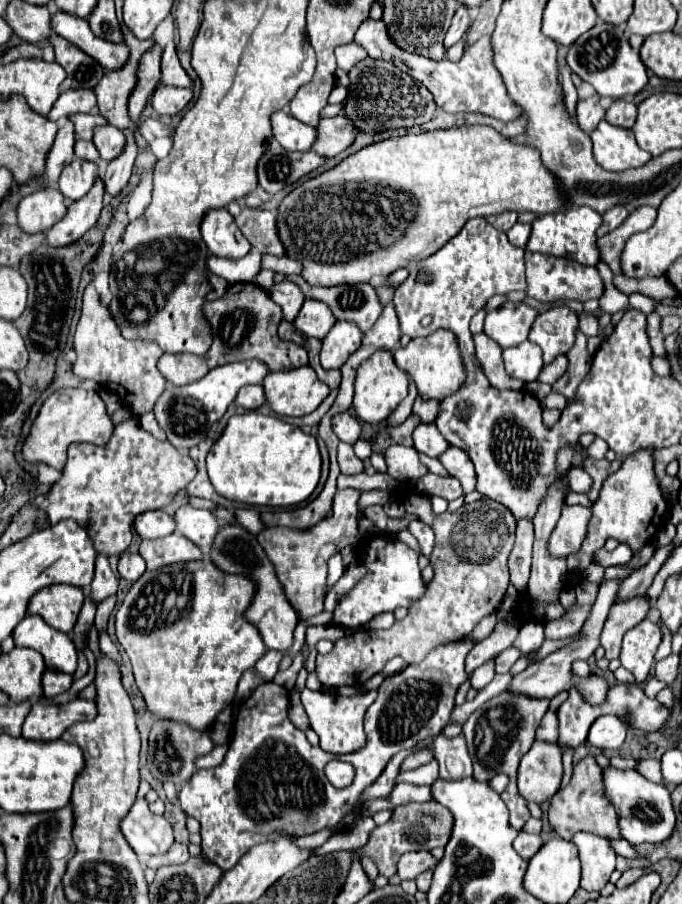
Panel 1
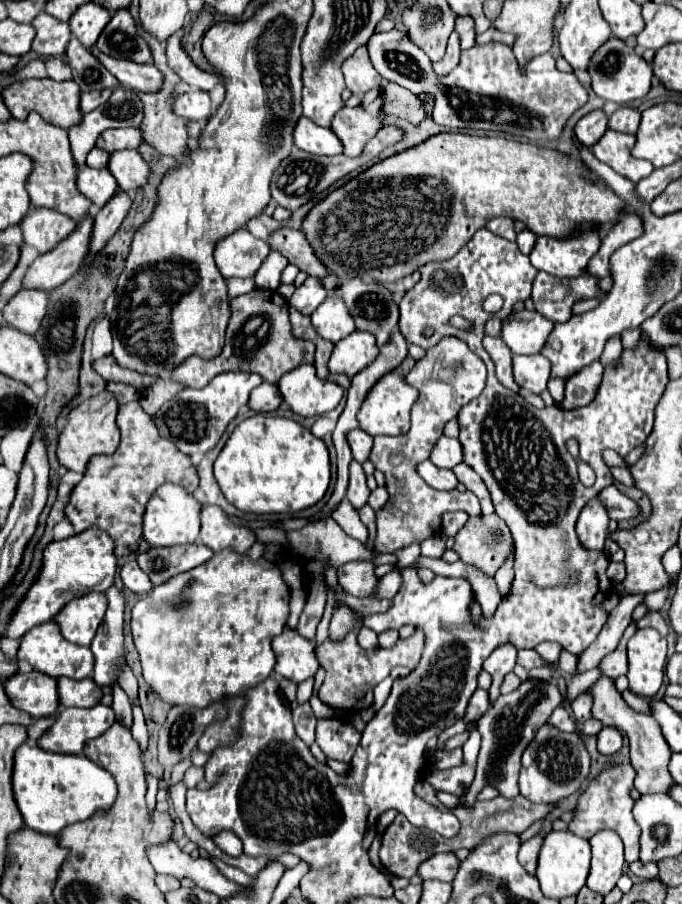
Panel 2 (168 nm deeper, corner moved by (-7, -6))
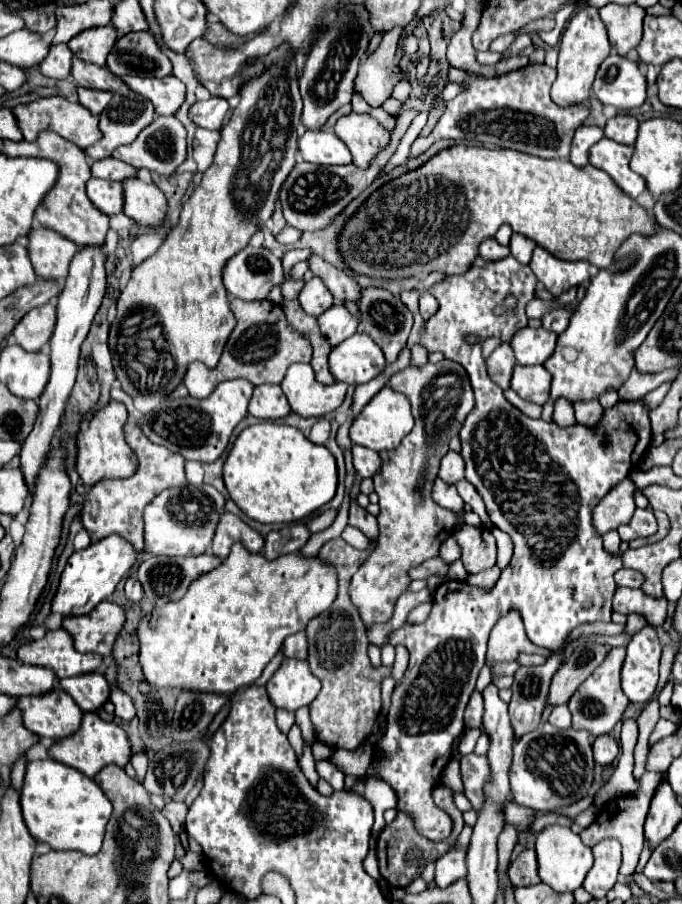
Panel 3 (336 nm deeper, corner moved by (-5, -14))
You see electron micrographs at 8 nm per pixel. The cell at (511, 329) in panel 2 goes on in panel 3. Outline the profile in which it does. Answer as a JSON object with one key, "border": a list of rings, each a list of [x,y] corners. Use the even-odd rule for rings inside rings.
{"border":[[[522,327],[512,335],[510,347],[520,365],[542,365],[554,353],[556,339],[558,335],[544,327]]]}

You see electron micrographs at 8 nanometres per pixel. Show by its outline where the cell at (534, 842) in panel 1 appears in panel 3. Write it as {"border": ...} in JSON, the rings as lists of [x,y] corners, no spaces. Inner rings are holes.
{"border":[[[524,849],[518,859],[512,861],[510,869],[508,869],[510,881],[514,887],[528,887],[528,885],[536,885],[540,883],[538,877],[538,865],[536,865],[536,851],[534,849]]]}

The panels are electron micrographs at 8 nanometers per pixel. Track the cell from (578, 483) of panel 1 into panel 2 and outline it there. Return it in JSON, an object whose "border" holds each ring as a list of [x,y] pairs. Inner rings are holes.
{"border":[[[614,485],[606,487],[598,497],[604,499],[606,507],[610,507],[610,517],[618,523],[626,521],[626,519],[632,519],[640,513],[638,503],[634,499],[626,497],[622,491],[618,491],[618,487],[614,487]]]}

